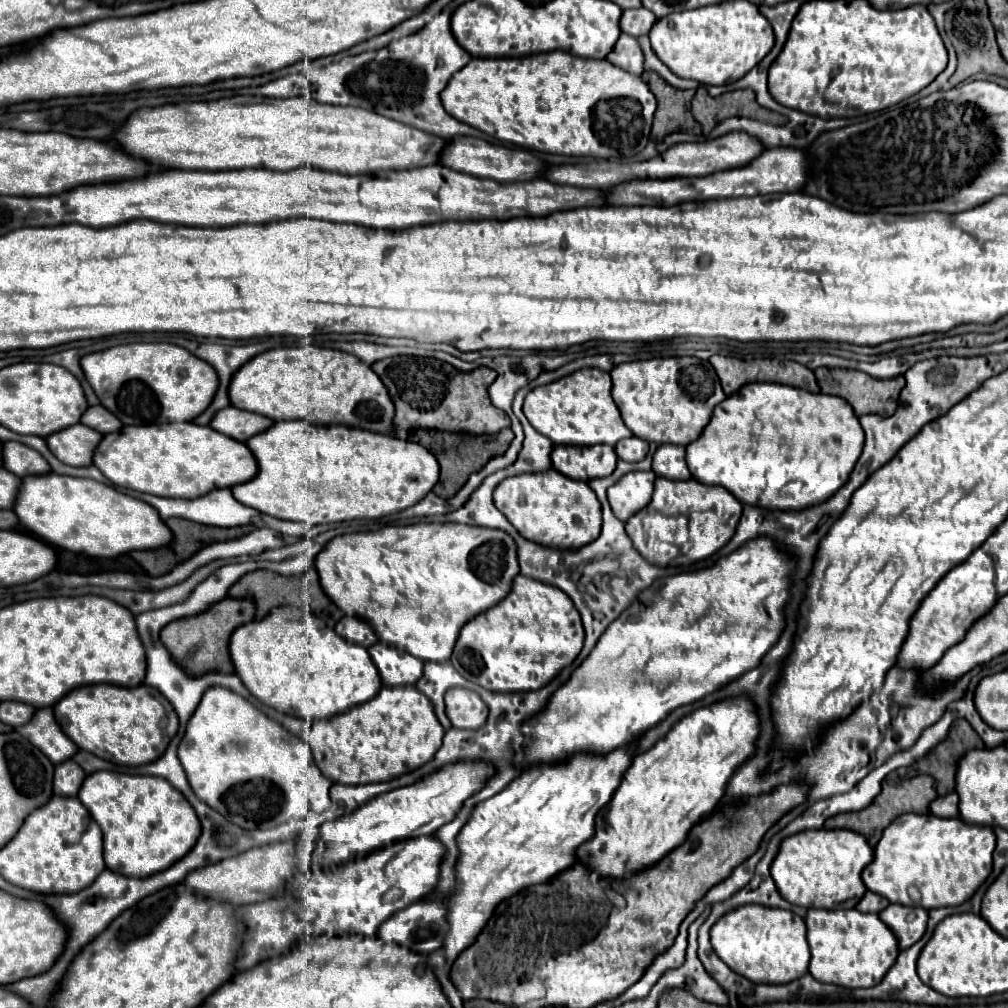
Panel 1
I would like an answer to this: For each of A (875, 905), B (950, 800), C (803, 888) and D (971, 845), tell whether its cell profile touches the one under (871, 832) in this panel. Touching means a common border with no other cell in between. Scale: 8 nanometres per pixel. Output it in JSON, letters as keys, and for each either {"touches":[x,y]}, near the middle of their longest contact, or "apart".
{"A":"apart","B":{"touches":[930,803]},"C":{"touches":[850,829]},"D":{"touches":[900,815]}}

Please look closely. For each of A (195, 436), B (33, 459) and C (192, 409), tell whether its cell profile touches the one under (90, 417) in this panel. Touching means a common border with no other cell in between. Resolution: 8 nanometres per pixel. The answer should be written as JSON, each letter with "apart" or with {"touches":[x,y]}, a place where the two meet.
{"A":{"touches":[114,431]},"B":"apart","C":{"touches":[112,413]}}

